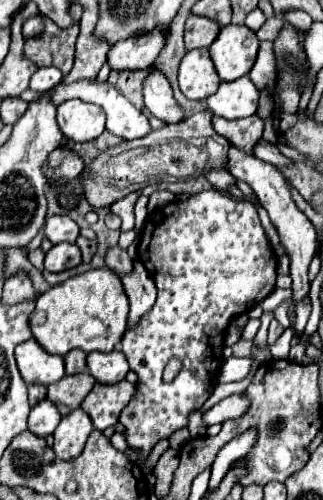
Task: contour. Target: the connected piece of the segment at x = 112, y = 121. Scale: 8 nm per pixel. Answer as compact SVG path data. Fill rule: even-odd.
M78 80L78 82L72 82L72 84L64 84L60 82L52 94L50 94L50 102L54 106L66 102L66 100L72 100L72 98L78 98L78 100L84 100L84 102L92 102L92 104L98 104L104 112L106 112L106 130L110 130L112 134L124 138L124 140L134 140L134 138L142 138L148 134L150 130L150 124L148 124L148 118L136 108L132 106L132 102L128 102L124 98L124 94L108 84L108 82L98 82L98 80Z

